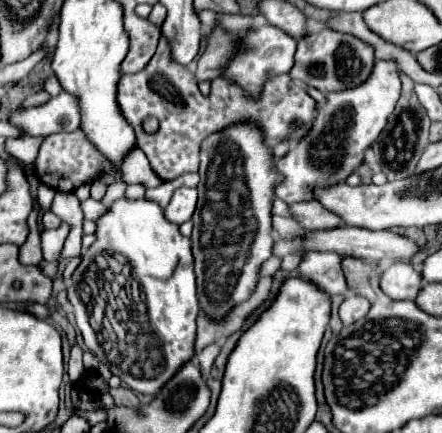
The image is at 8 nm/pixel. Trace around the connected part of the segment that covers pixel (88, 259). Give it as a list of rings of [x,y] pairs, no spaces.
[[[145,198],[115,200],[111,210],[97,220],[97,242],[83,252],[83,260],[69,286],[69,302],[75,308],[75,320],[85,346],[105,362],[105,366],[125,382],[127,388],[157,396],[183,364],[193,360],[195,320],[199,302],[195,294],[193,254],[189,238],[181,236],[179,226],[163,216],[163,210]]]

